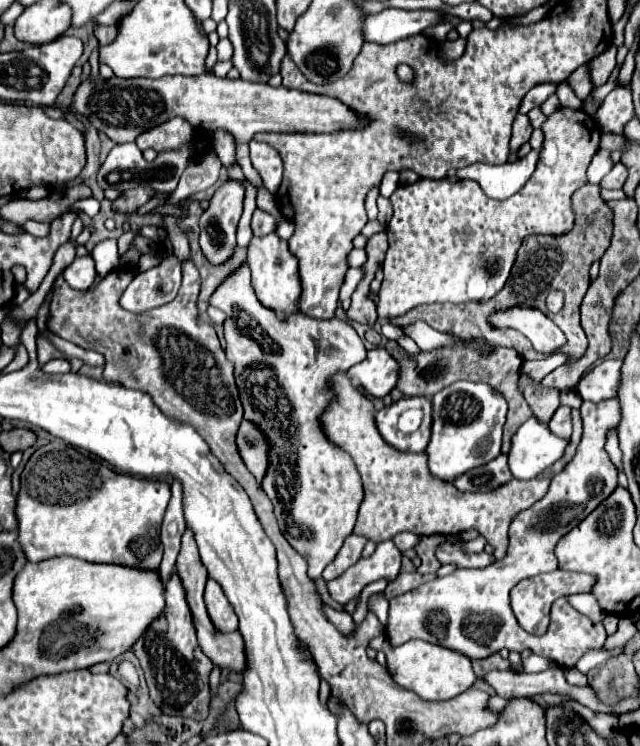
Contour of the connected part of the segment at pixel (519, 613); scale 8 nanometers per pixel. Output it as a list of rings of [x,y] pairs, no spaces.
[[[555,570],[549,574],[539,574],[527,580],[521,580],[513,590],[511,590],[511,608],[521,624],[531,634],[545,634],[549,626],[549,608],[551,604],[561,598],[561,596],[571,596],[571,594],[583,594],[591,592],[593,584],[597,582],[595,576],[589,574],[577,574],[577,572],[565,572],[565,570]]]

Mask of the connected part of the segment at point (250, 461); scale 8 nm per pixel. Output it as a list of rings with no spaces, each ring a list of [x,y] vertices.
[[[241,426],[237,434],[237,446],[243,462],[247,464],[249,472],[255,474],[255,478],[261,482],[267,470],[267,450],[269,444],[263,436],[259,436],[259,430],[253,426]]]

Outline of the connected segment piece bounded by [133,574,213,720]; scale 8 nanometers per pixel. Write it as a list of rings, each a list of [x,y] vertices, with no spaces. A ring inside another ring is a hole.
[[[173,574],[171,580],[165,584],[165,600],[167,606],[163,616],[145,630],[141,640],[135,642],[133,652],[137,654],[145,672],[149,696],[163,714],[203,720],[209,712],[209,674],[213,670],[213,662],[203,654],[197,644],[189,606],[185,602],[185,590],[177,574]]]

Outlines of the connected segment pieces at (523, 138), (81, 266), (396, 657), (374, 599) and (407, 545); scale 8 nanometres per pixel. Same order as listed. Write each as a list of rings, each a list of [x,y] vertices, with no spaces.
[[[517,114],[515,122],[513,122],[513,136],[511,136],[511,146],[509,146],[511,154],[517,152],[529,140],[531,132],[533,132],[533,128],[529,124],[529,118],[525,114]]]
[[[83,256],[83,258],[75,258],[75,262],[63,272],[63,278],[67,280],[67,284],[75,290],[87,290],[93,280],[95,280],[97,272],[95,272],[95,262],[91,256]]]
[[[381,634],[377,638],[373,638],[369,646],[376,650],[376,644],[382,644],[381,648],[377,647],[386,655],[387,672],[391,674],[391,678],[399,684],[405,686],[407,690],[413,690],[417,696],[425,698],[425,700],[449,700],[459,696],[461,692],[465,692],[467,688],[471,688],[477,676],[471,668],[471,662],[461,656],[459,652],[423,642],[423,640],[409,640],[401,646],[391,646],[389,640]]]
[[[383,594],[371,596],[369,608],[377,614],[377,618],[383,622],[383,628],[385,628],[385,626],[387,626],[387,610],[389,610],[389,602],[383,598]]]
[[[401,532],[393,538],[393,544],[402,552],[411,550],[411,548],[413,548],[417,542],[420,542],[420,540],[420,536],[415,536],[413,532]]]

